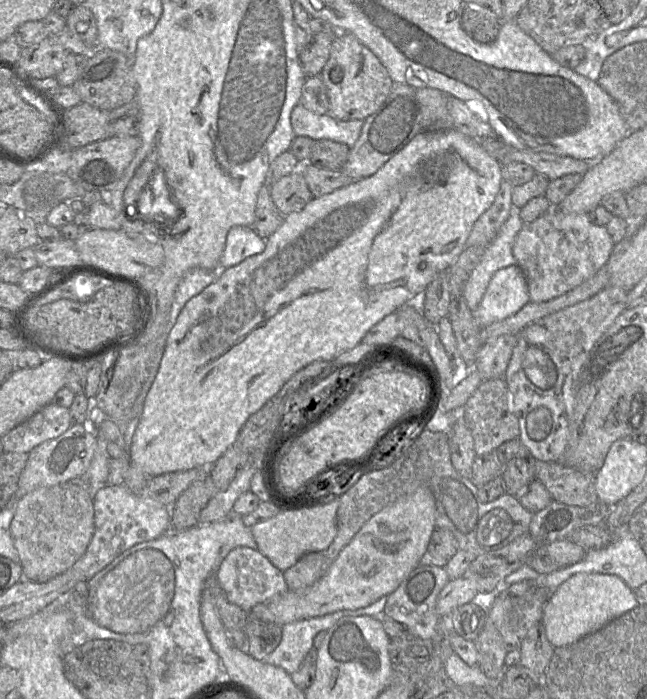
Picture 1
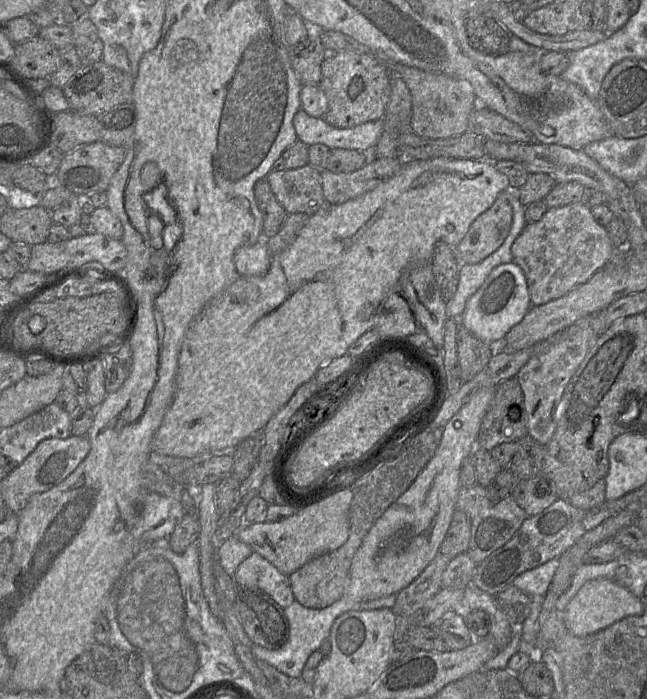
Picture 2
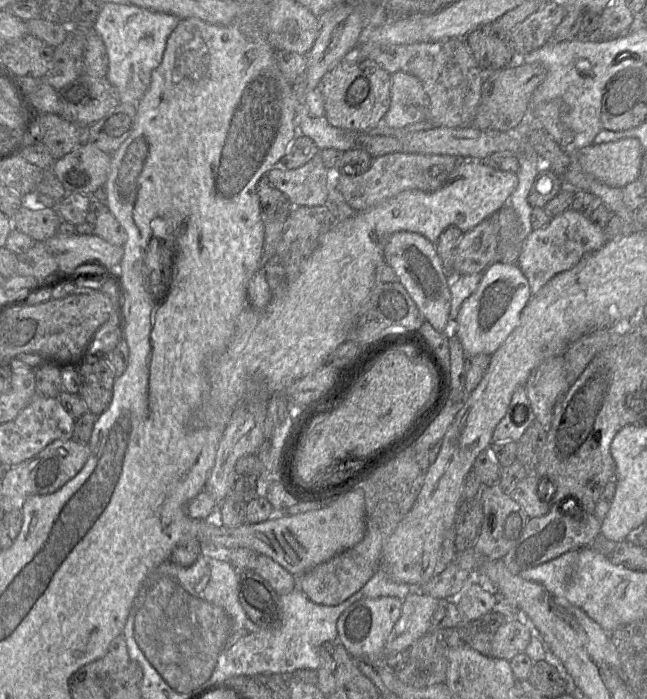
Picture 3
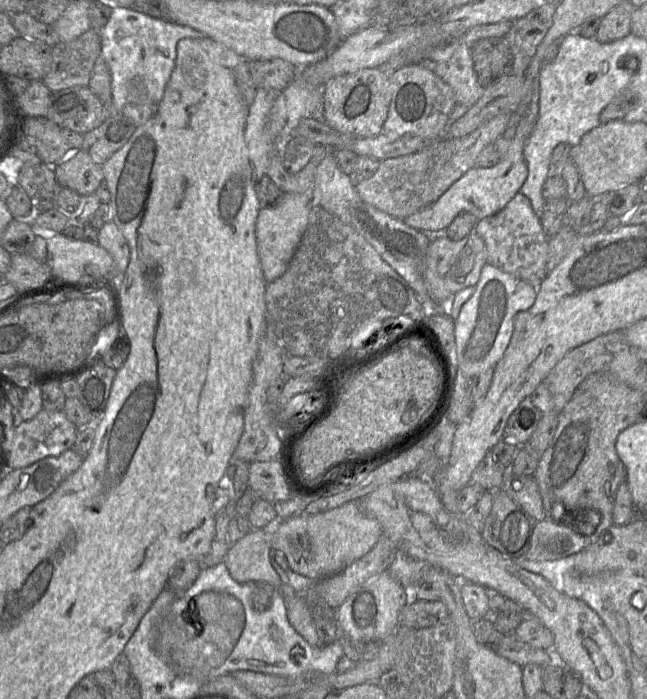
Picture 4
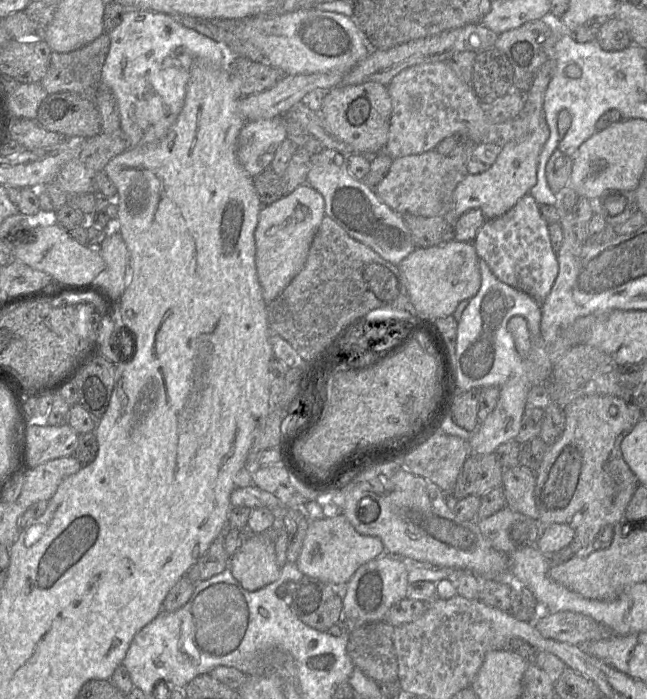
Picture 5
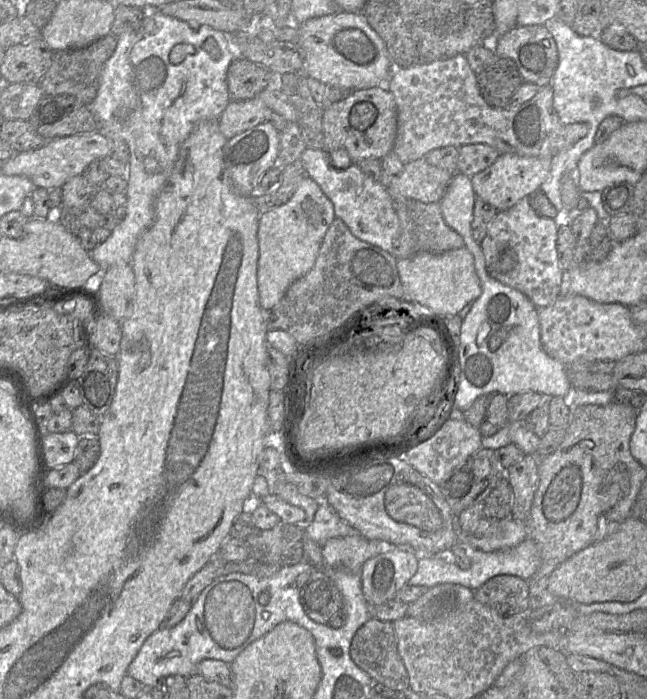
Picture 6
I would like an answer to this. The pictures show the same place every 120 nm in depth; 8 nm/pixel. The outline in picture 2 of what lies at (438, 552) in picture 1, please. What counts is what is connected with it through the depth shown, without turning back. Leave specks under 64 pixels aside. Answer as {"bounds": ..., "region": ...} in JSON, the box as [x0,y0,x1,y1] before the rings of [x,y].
{"bounds":[439,510,471,560],"region":[[[456,510],[452,522],[443,540],[439,553],[446,556],[449,560],[466,553],[471,537],[471,522],[469,516]]]}

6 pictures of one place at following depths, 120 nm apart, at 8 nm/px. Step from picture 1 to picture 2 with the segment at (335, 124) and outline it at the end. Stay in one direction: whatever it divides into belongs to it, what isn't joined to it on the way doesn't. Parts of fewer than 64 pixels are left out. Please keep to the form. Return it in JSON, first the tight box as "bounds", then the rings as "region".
{"bounds":[293,109,384,155],"region":[[[300,109],[294,116],[293,125],[298,140],[308,146],[323,144],[330,149],[351,149],[370,155],[383,132],[384,120],[370,121],[351,128],[337,128],[323,117],[312,117]]]}

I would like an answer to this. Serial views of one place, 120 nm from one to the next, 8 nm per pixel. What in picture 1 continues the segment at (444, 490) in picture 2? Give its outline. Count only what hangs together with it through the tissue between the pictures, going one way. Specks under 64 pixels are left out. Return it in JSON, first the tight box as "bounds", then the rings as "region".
{"bounds":[250,486,436,625],"region":[[[427,486],[399,498],[371,517],[343,548],[325,575],[303,591],[290,591],[258,604],[250,613],[280,625],[315,618],[340,610],[365,608],[394,592],[405,577],[420,565],[436,529],[435,500]]]}

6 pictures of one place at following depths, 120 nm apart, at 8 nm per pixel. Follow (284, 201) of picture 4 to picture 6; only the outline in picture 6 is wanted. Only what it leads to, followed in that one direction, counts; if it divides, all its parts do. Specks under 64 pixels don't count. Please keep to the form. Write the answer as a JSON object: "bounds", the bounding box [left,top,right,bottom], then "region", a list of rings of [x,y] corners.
{"bounds":[257,176,335,311],"region":[[[308,176],[302,178],[297,190],[285,204],[260,213],[257,285],[260,305],[264,310],[270,311],[276,306],[289,286],[311,270],[325,233],[335,218],[332,202]]]}

